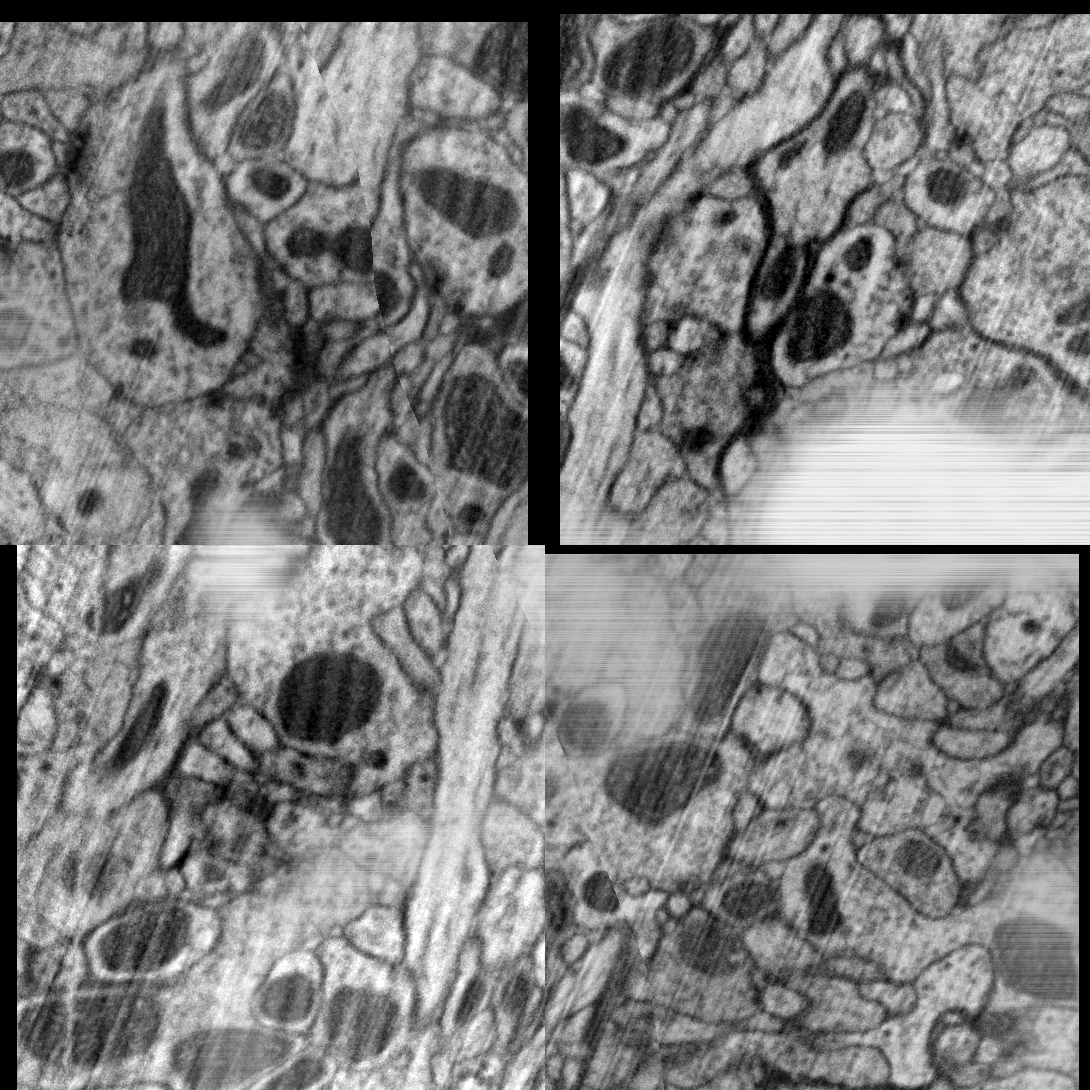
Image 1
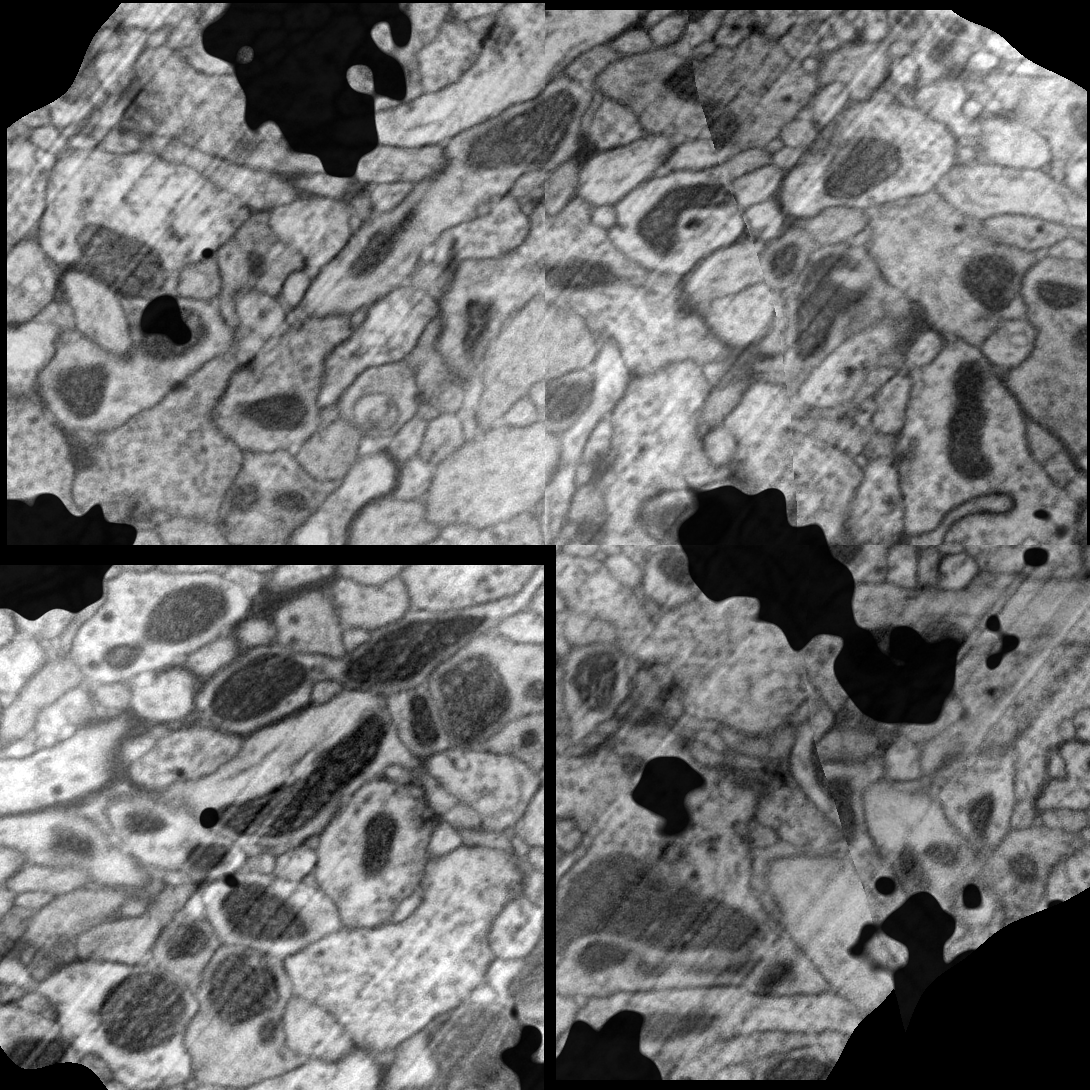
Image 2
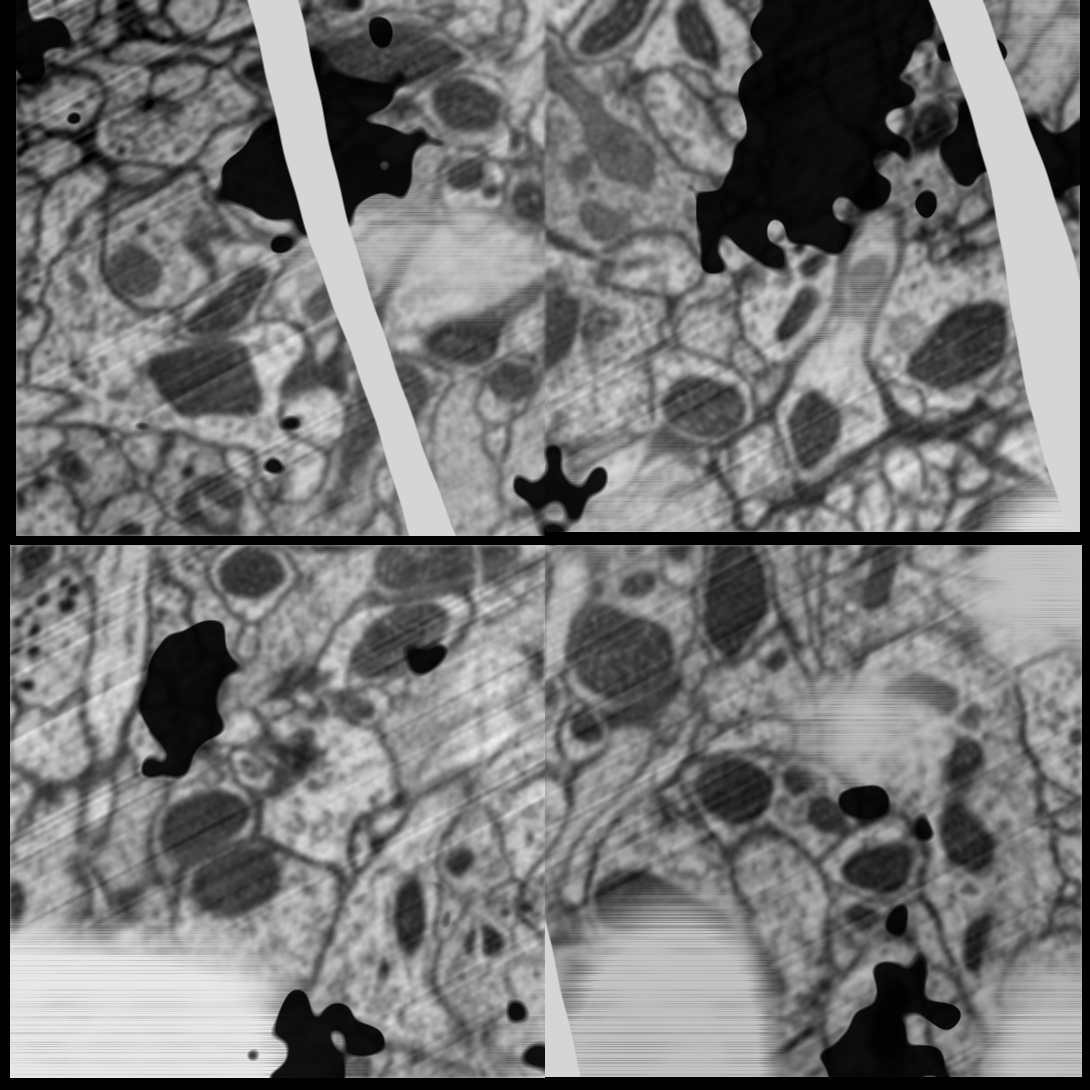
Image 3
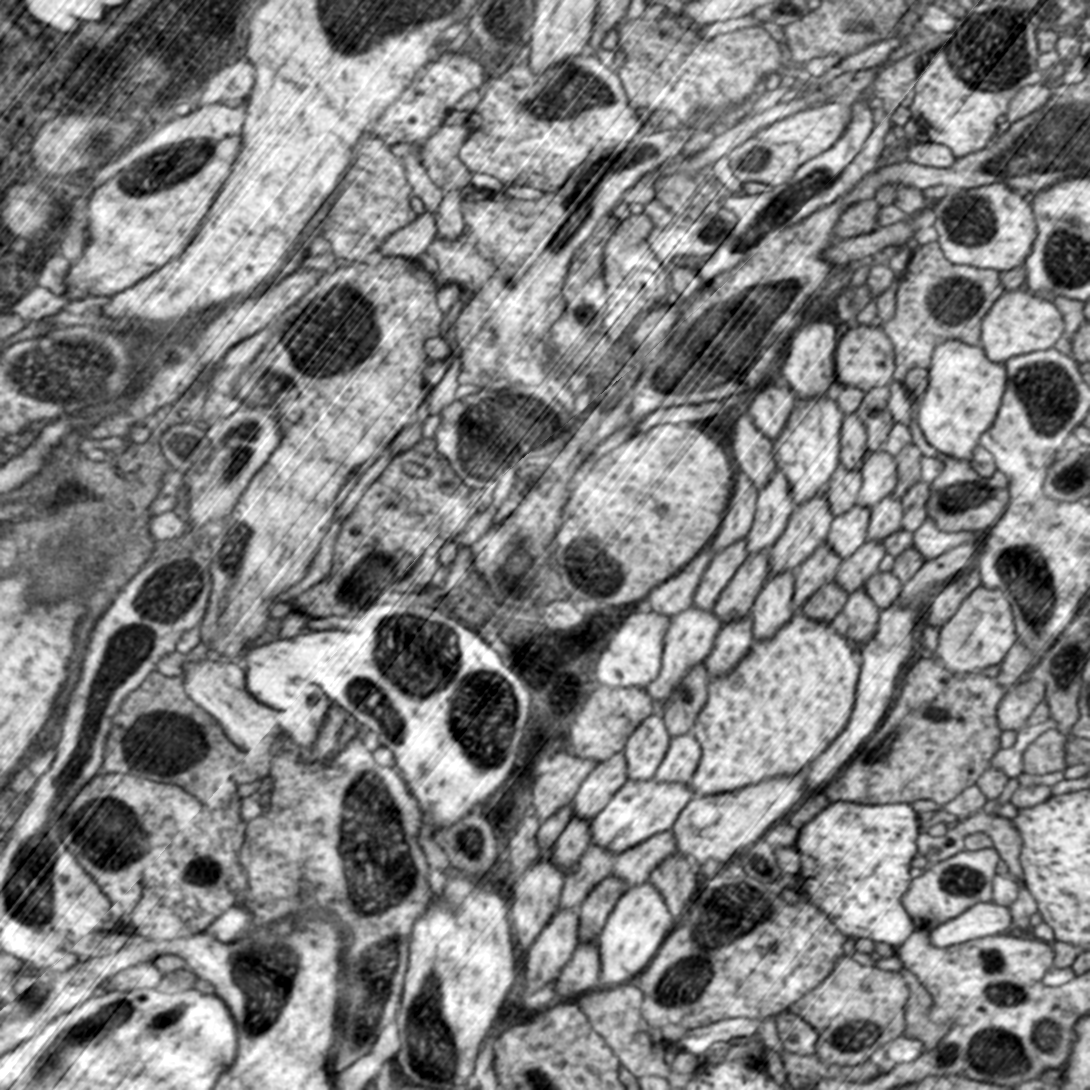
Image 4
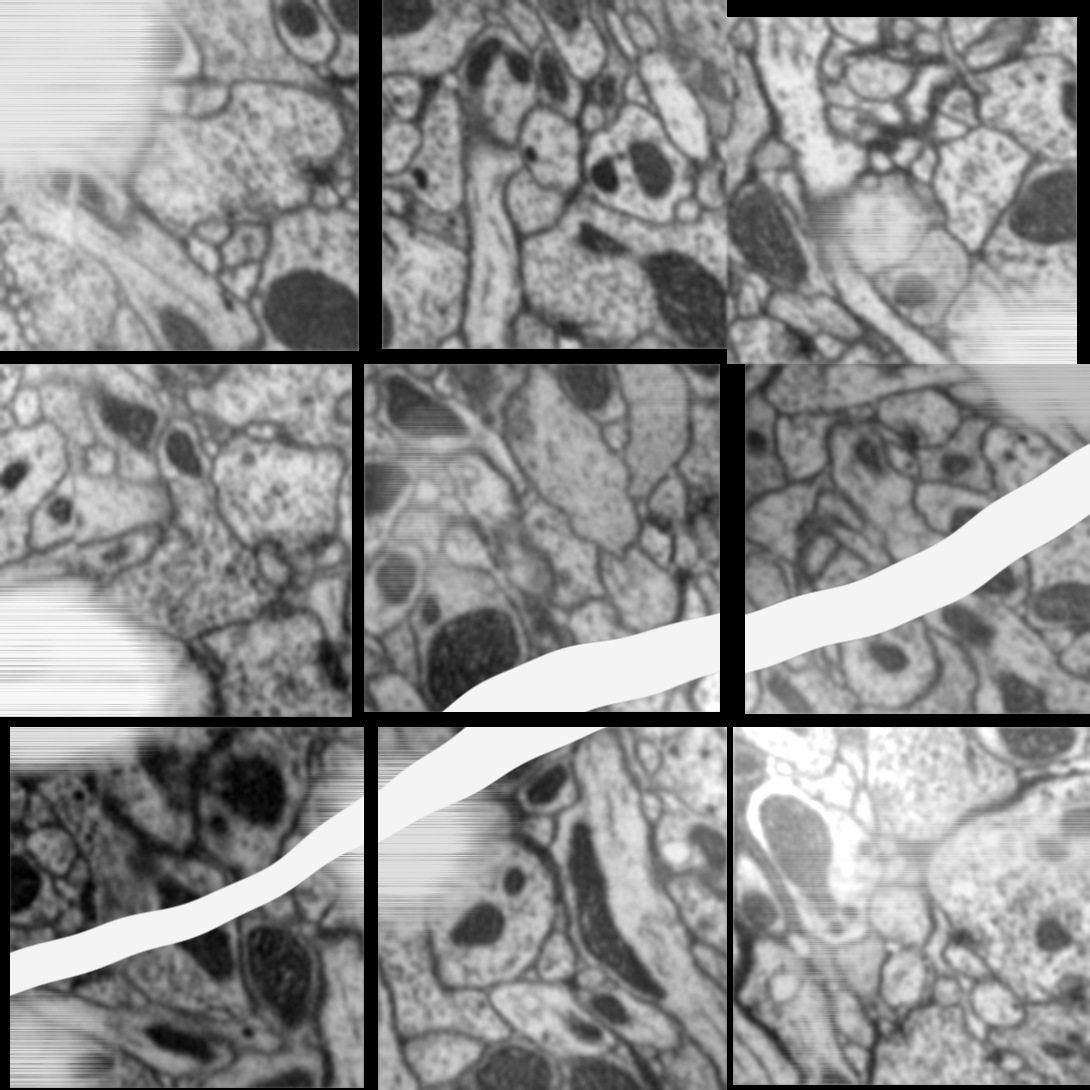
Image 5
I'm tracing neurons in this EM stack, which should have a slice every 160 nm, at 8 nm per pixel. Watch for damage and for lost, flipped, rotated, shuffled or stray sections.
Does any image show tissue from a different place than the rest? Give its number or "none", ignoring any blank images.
4

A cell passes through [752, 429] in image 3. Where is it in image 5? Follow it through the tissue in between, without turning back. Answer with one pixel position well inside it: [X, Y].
[852, 1020]

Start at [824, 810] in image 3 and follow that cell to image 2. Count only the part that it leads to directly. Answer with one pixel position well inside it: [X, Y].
[380, 984]

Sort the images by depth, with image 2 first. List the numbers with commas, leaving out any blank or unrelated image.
2, 5, 1, 3

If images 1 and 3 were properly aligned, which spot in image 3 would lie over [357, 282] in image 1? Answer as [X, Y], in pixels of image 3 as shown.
[746, 773]

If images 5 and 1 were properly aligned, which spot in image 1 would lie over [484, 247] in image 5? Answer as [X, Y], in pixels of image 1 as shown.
[464, 781]

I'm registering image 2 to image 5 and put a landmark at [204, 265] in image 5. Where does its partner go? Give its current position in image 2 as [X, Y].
[952, 572]

